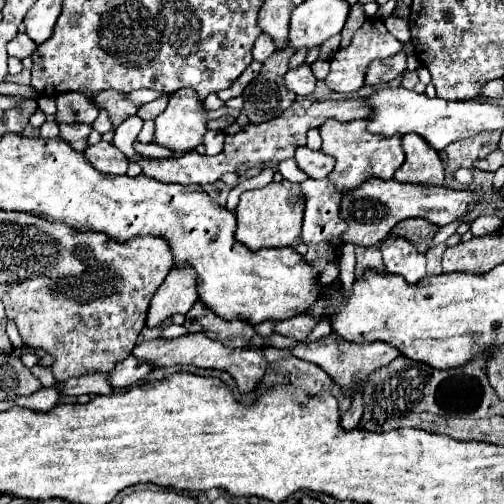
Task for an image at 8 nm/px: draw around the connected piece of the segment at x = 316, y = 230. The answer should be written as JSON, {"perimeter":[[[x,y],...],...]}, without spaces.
{"perimeter":[[[306,179],[300,183],[300,189],[304,193],[304,221],[302,221],[302,241],[308,247],[308,253],[304,259],[314,267],[316,273],[322,273],[328,263],[336,263],[342,255],[342,233],[348,229],[348,223],[340,215],[340,195],[336,189],[332,189],[332,183],[328,179],[316,181]]]}

